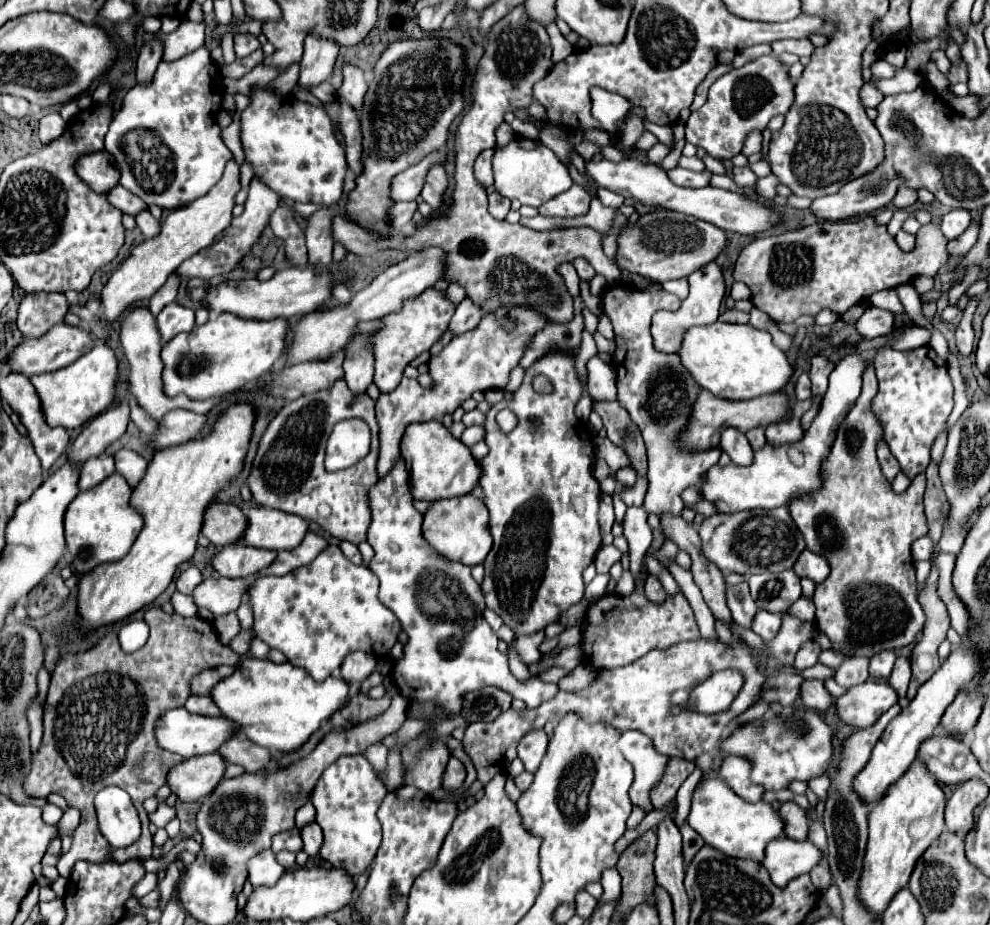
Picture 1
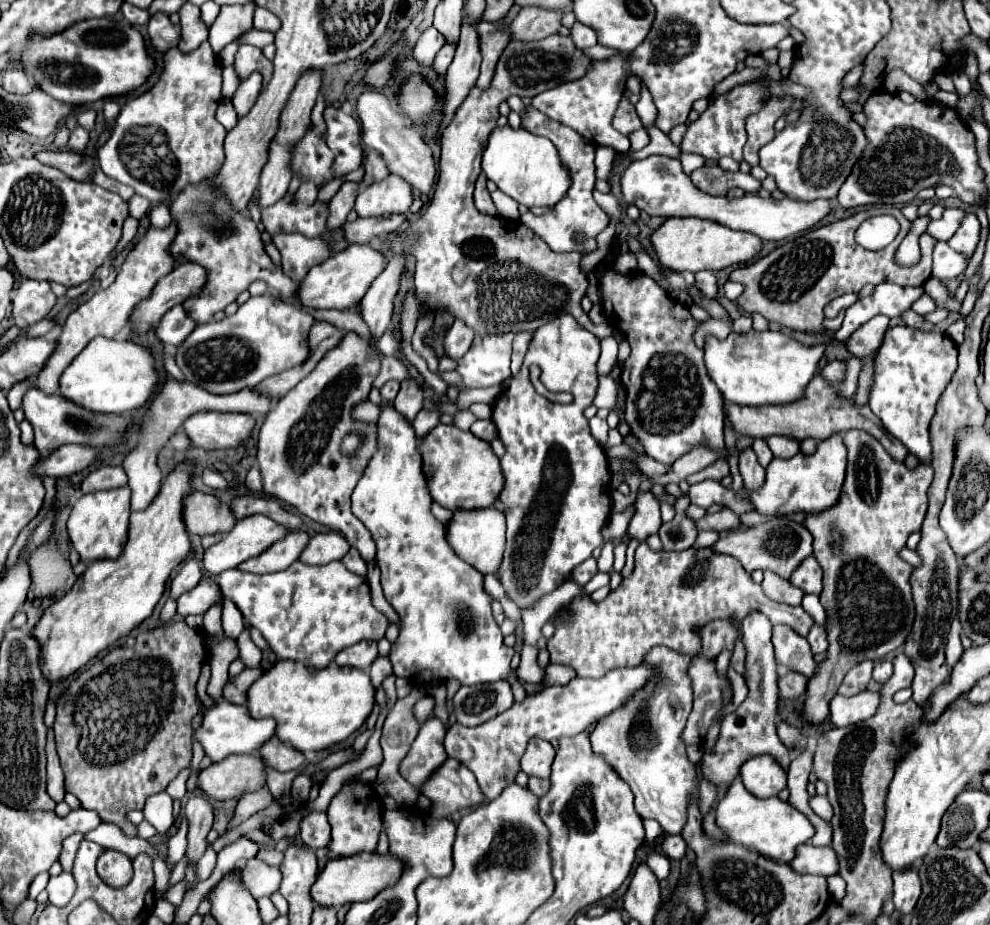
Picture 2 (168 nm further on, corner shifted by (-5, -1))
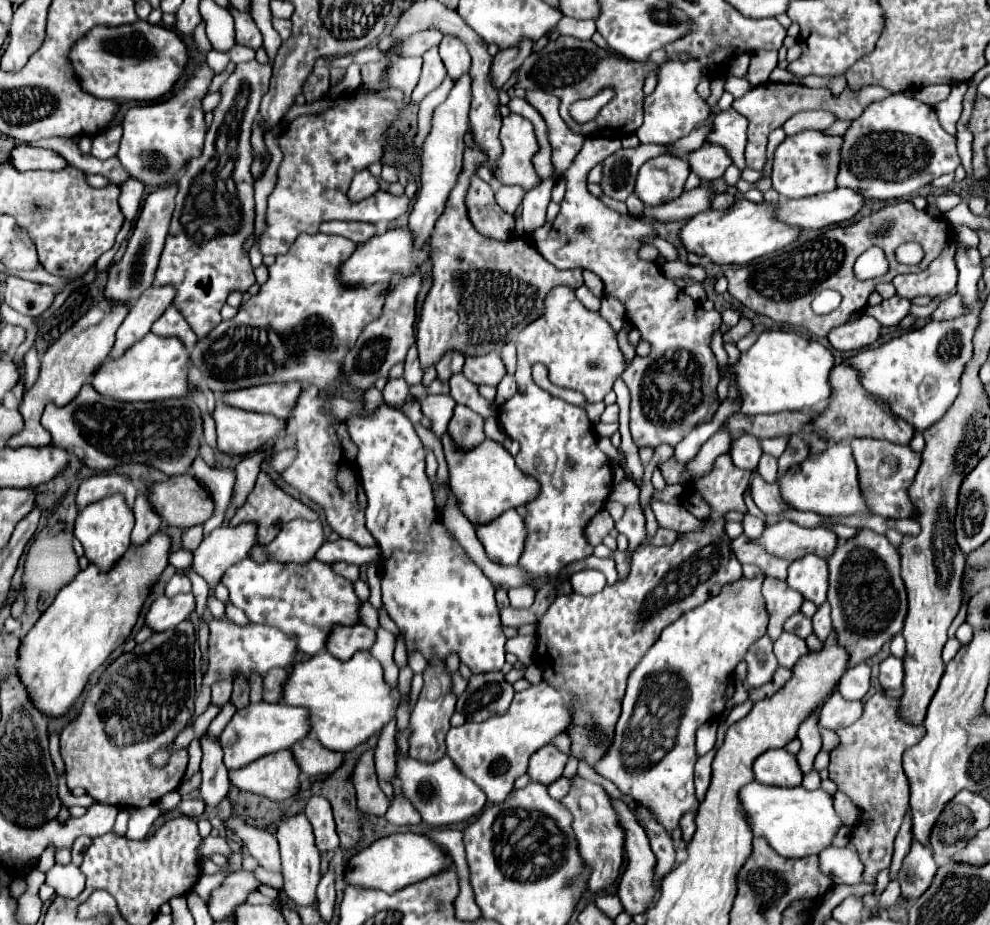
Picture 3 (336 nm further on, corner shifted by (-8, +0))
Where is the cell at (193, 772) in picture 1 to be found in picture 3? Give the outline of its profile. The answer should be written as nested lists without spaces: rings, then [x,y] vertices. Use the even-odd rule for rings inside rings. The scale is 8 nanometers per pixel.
[[[277,751],[229,771],[231,787],[283,801],[299,791],[299,767],[289,751]]]

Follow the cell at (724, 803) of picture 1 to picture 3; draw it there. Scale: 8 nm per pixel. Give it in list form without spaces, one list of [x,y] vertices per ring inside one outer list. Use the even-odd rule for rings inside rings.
[[[755,781],[747,783],[741,791],[739,791],[739,809],[745,817],[745,821],[749,823],[753,837],[763,837],[771,849],[775,849],[779,855],[787,857],[787,859],[801,859],[807,855],[817,855],[823,847],[831,845],[833,835],[837,833],[837,829],[841,827],[841,819],[835,815],[833,811],[833,797],[827,795],[823,789],[817,791],[805,791],[803,787],[767,787],[767,785],[759,785]]]

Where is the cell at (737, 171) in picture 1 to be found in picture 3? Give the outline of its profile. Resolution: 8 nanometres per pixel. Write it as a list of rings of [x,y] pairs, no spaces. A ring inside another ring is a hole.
[[[725,191],[725,193],[719,193],[719,195],[713,199],[711,207],[713,207],[713,209],[729,209],[733,203],[735,203],[735,195],[733,195],[731,191]]]

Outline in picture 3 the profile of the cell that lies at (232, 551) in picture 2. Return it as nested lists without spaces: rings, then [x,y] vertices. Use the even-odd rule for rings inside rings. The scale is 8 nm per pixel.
[[[241,523],[237,527],[217,527],[209,533],[193,553],[193,569],[207,581],[209,597],[215,595],[215,585],[223,573],[249,557],[257,541],[257,525]]]

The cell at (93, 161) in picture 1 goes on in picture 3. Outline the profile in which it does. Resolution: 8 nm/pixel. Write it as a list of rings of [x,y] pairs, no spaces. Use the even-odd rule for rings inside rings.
[[[25,143],[23,145],[17,145],[11,151],[11,163],[15,163],[15,167],[19,167],[19,171],[29,171],[29,169],[61,171],[61,169],[65,169],[69,165],[55,151],[31,147],[31,145],[25,145]]]

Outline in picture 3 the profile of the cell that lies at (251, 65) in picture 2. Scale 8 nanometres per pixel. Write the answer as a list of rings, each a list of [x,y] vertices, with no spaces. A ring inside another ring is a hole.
[[[247,61],[239,63],[227,83],[223,85],[223,99],[219,107],[215,109],[213,123],[205,137],[203,155],[199,159],[193,159],[187,163],[183,173],[177,179],[177,199],[175,199],[175,211],[167,235],[167,243],[155,273],[153,285],[173,285],[177,289],[177,295],[173,299],[173,305],[183,313],[185,321],[193,329],[197,337],[207,335],[215,325],[221,323],[221,307],[225,305],[229,293],[233,291],[247,291],[255,283],[253,267],[249,261],[249,253],[243,249],[247,237],[253,235],[253,219],[255,219],[255,201],[253,201],[253,179],[249,173],[251,165],[251,123],[259,113],[261,97],[267,93],[271,81],[271,65]]]

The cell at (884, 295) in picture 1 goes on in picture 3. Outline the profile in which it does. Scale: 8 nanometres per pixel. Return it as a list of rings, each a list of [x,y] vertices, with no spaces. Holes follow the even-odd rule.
[[[955,243],[943,247],[941,255],[919,273],[911,275],[897,275],[893,279],[893,285],[897,289],[899,297],[913,299],[917,295],[945,295],[951,293],[957,285],[957,267],[955,267]]]

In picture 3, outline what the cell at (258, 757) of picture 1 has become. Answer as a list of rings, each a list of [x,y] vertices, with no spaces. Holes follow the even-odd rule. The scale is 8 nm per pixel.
[[[305,737],[299,743],[295,743],[291,747],[291,753],[293,753],[293,759],[297,761],[301,773],[307,775],[307,777],[331,773],[343,761],[341,753],[323,749],[323,745],[317,743],[317,739],[313,739],[313,737]]]

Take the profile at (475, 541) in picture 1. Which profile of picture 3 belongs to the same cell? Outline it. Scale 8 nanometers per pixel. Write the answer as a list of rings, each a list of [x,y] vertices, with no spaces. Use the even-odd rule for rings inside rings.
[[[515,509],[505,511],[489,523],[475,525],[475,533],[491,561],[501,565],[517,565],[527,531],[521,515]]]

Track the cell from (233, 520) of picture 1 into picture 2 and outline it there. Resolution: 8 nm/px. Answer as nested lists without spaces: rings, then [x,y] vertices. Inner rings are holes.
[[[190,492],[182,502],[182,520],[186,530],[196,536],[228,532],[236,518],[230,512],[230,506],[220,502],[216,496],[204,492]]]

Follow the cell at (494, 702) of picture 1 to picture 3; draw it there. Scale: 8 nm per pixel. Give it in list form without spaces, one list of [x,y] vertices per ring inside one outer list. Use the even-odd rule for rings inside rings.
[[[499,673],[471,675],[465,693],[457,699],[457,713],[467,721],[485,721],[493,715],[505,713],[513,701],[513,685]]]

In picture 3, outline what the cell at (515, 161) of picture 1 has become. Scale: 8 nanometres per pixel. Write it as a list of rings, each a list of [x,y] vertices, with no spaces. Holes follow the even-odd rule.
[[[515,113],[503,117],[499,139],[503,145],[503,153],[495,161],[495,179],[501,185],[519,185],[525,193],[529,193],[541,183],[541,177],[537,175],[533,165],[539,143],[531,121]]]

